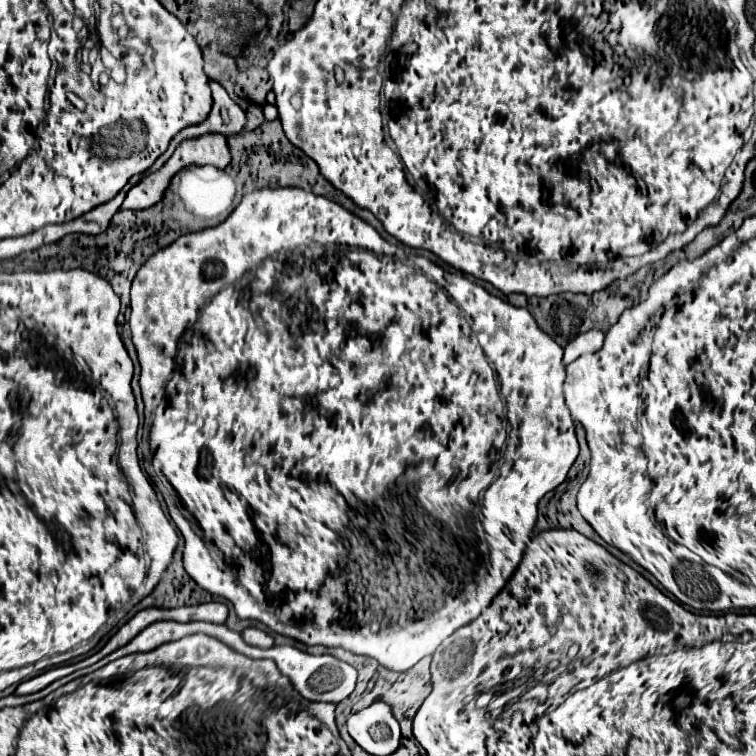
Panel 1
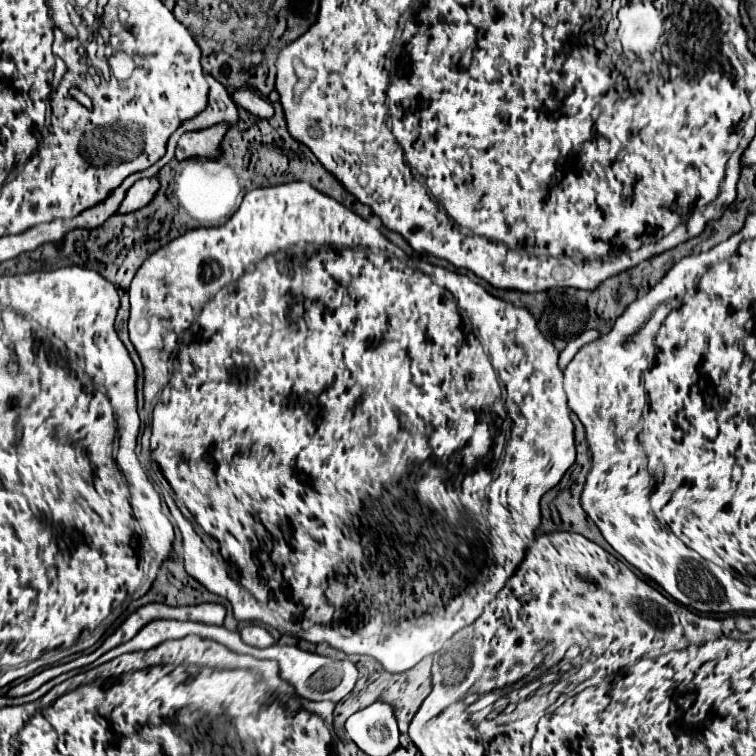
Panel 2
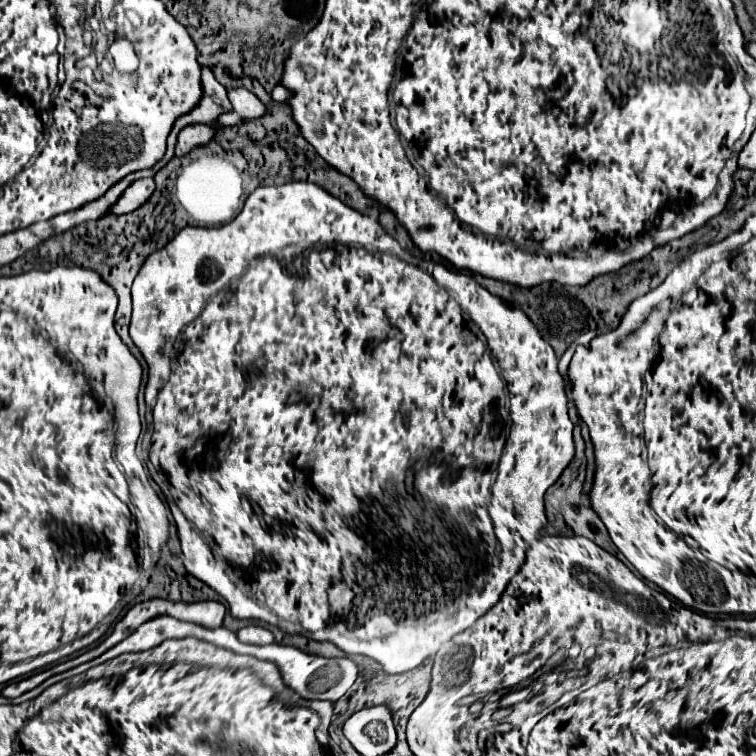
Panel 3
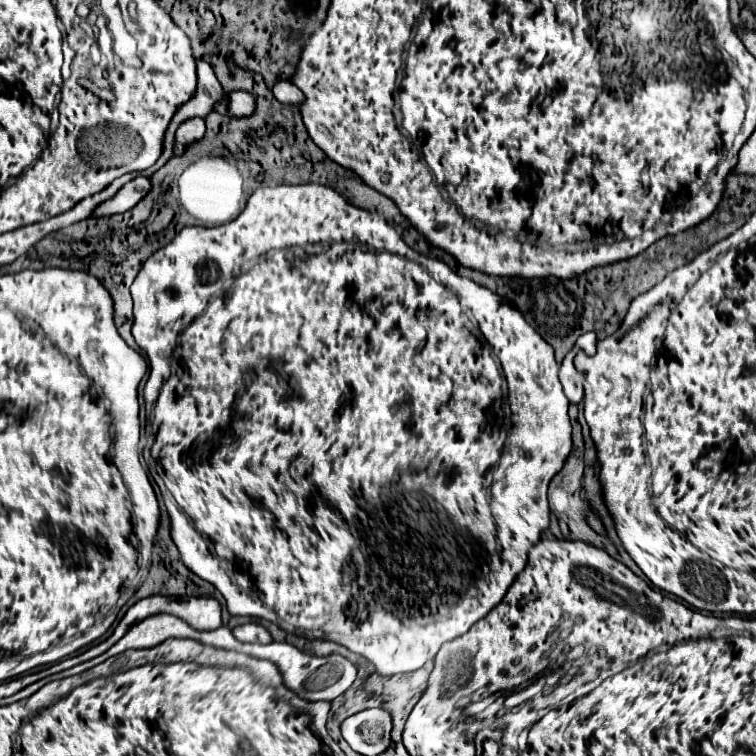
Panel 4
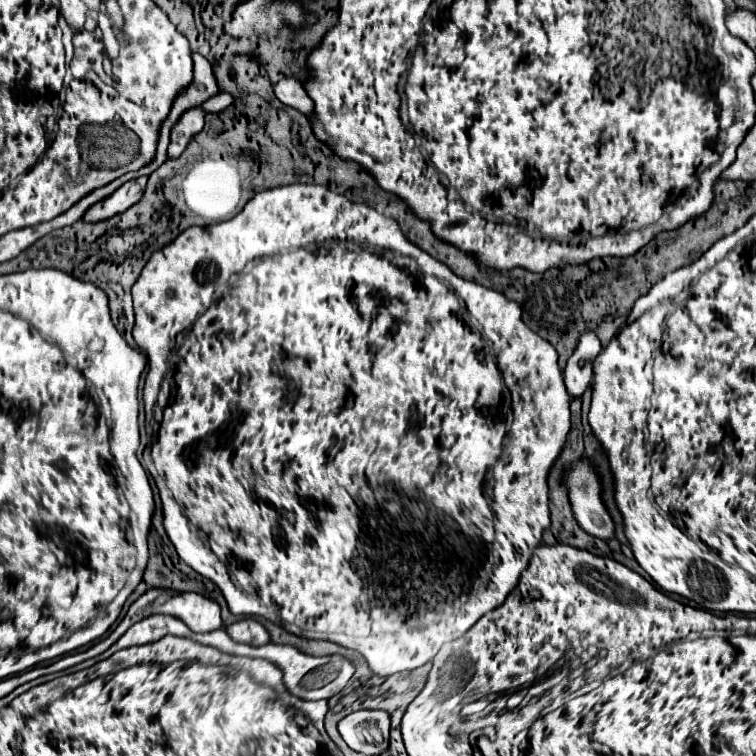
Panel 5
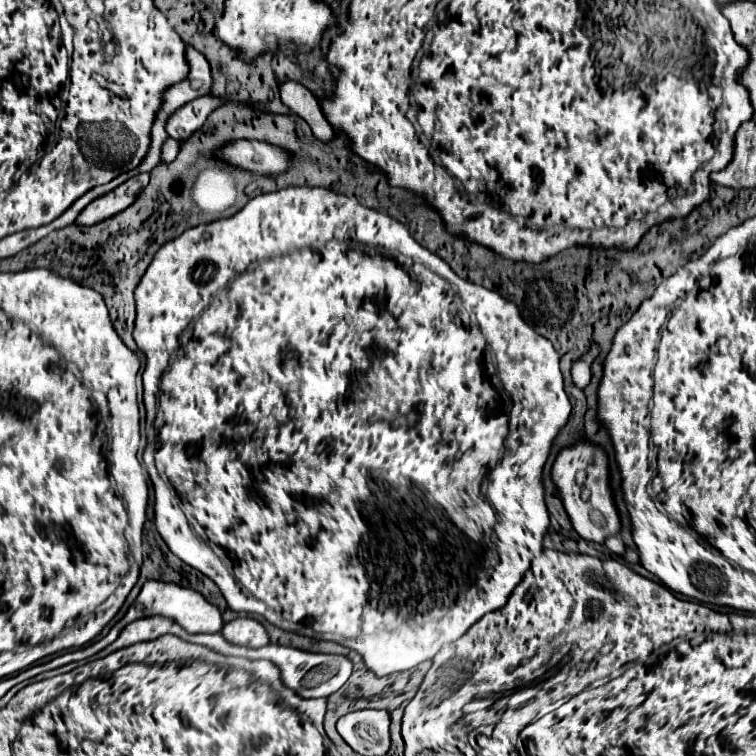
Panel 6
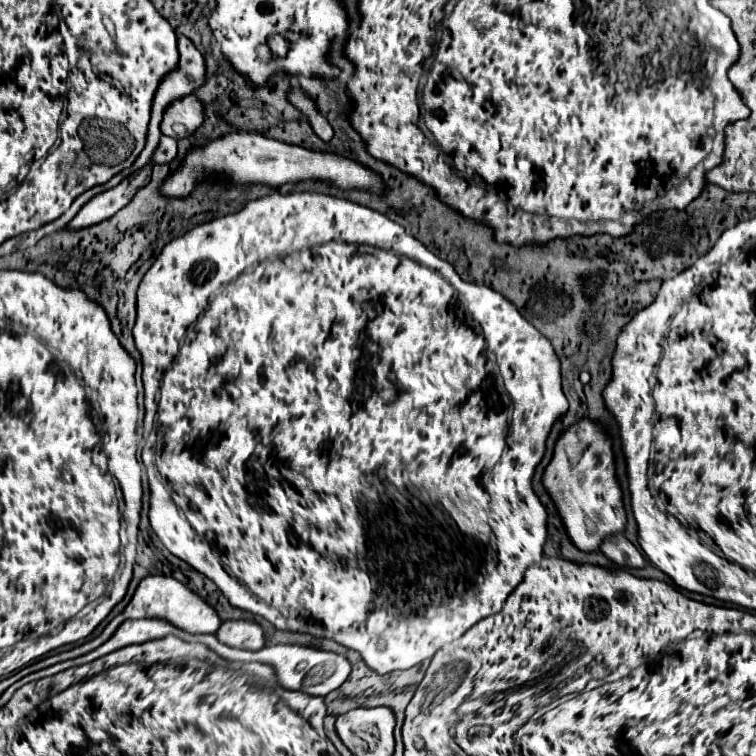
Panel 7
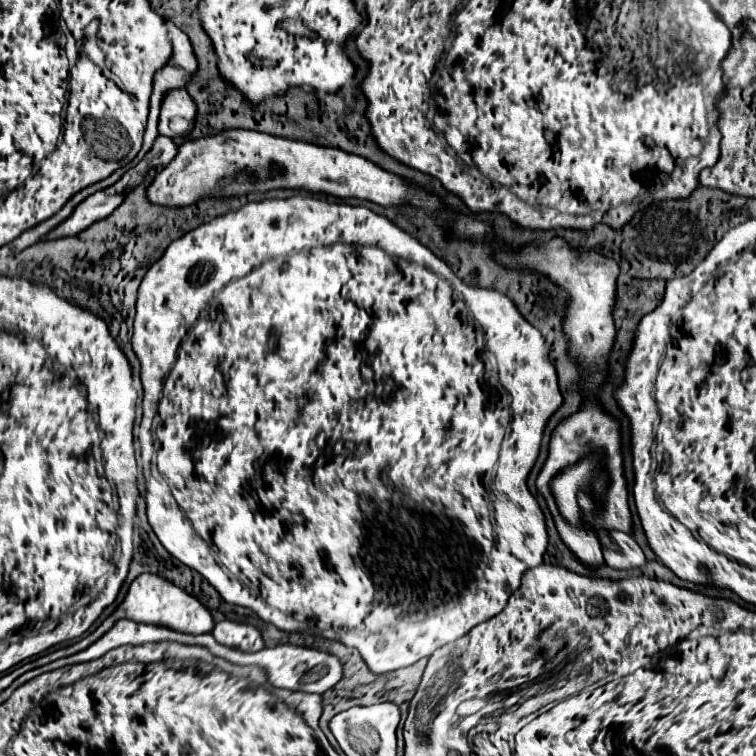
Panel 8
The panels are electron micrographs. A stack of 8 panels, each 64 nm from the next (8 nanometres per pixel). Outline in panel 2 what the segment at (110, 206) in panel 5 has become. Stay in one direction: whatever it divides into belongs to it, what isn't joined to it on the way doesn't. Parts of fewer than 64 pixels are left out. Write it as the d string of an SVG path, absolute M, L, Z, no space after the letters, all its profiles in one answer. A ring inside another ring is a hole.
M148 178L138 180L138 182L126 192L126 198L124 198L124 202L120 204L120 208L118 208L118 214L128 214L128 212L134 212L134 210L138 210L138 208L144 208L146 204L152 202L152 198L156 196L158 190L160 190L160 186L148 186Z

